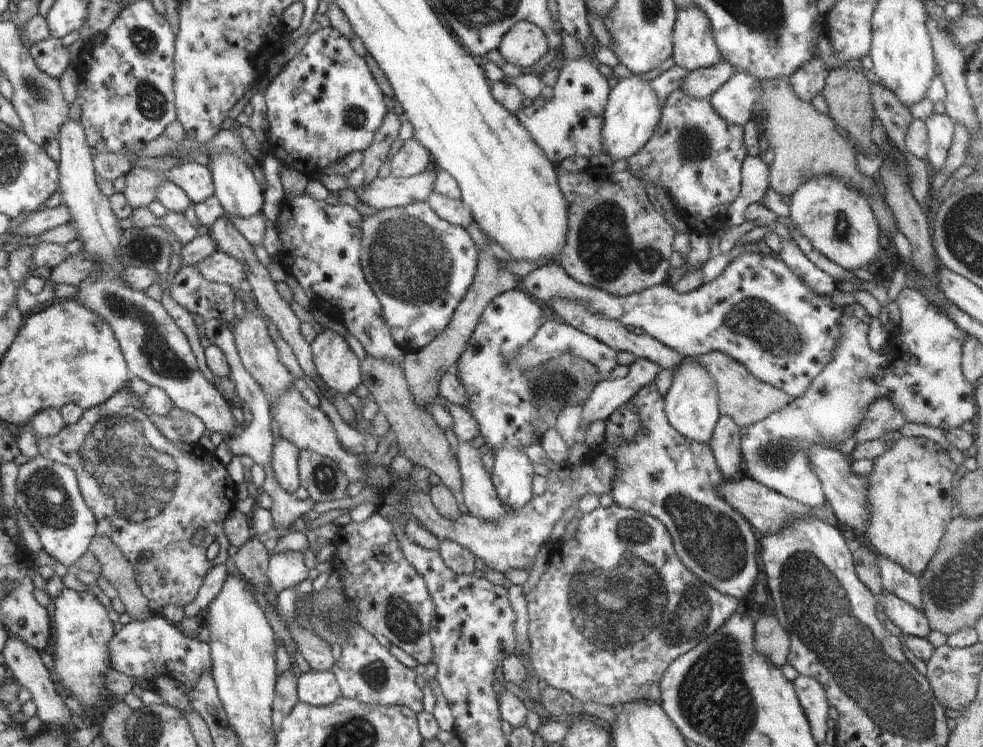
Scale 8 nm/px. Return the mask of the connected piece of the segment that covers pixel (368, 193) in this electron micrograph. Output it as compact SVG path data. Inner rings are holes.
M432 165L420 174L411 177L374 177L355 190L359 202L377 211L406 206L413 202L427 202L433 190L437 168Z

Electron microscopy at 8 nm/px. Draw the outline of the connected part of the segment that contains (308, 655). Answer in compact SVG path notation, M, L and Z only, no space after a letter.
M296 620L289 628L291 637L297 644L298 651L310 664L311 670L330 671L335 663L331 646L310 629L302 628Z

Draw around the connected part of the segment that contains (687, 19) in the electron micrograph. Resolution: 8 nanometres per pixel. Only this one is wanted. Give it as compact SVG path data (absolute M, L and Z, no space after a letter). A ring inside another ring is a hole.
M696 5L677 10L673 28L675 64L689 71L715 65L721 57L711 29L711 20Z

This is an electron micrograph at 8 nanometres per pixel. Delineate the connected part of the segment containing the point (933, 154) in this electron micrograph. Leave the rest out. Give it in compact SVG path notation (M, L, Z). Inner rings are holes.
M938 113L925 120L928 131L927 162L931 165L932 173L939 173L946 164L948 150L954 140L954 121L946 114Z

